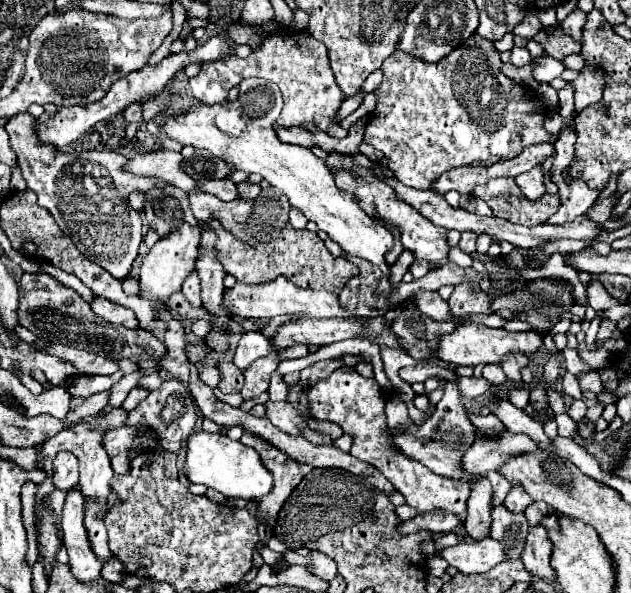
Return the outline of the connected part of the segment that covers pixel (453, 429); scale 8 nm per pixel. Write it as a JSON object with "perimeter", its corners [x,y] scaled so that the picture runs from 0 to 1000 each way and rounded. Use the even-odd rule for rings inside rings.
{"perimeter":[[[712,641],[705,668],[699,671],[699,678],[686,691],[686,698],[674,708],[674,715],[667,715],[658,732],[629,732],[626,752],[639,766],[664,776],[667,782],[674,782],[683,796],[689,796],[696,803],[753,813],[753,809],[762,809],[765,803],[737,803],[737,796],[731,796],[731,766],[737,766],[737,755],[743,755],[743,749],[750,749],[750,728],[756,728],[756,722],[743,708],[743,695],[731,678],[721,644]]]}

